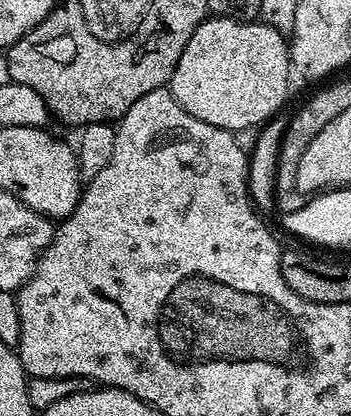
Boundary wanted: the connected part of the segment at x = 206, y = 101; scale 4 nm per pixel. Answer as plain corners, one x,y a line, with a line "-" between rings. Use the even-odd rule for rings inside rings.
210,16
199,23
193,37
189,39
177,68
171,74
169,90
191,116
237,133
239,129
256,128
280,112
278,110
289,91
289,73
292,69
288,40
275,27
262,21
238,22
231,18

